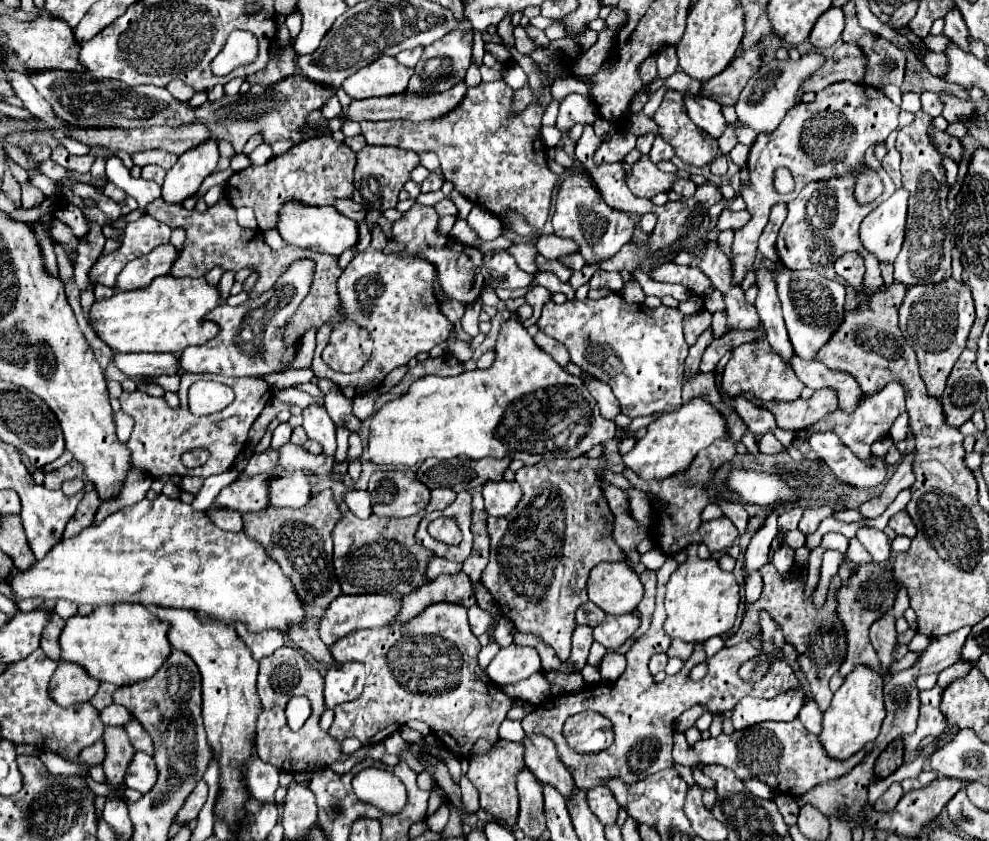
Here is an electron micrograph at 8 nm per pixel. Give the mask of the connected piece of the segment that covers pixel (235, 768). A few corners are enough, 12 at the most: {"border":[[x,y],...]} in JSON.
{"border":[[159,608],[201,672],[221,764],[217,820],[247,816],[241,770],[261,712],[259,662],[233,624]]}

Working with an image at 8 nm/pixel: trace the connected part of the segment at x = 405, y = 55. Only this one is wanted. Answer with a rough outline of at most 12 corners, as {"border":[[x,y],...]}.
{"border":[[423,48],[397,54],[397,60],[409,68],[419,62]]}

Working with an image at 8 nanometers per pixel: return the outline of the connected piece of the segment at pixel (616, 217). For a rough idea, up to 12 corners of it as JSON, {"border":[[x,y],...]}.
{"border":[[581,170],[557,190],[553,232],[587,262],[615,256],[635,222]]}

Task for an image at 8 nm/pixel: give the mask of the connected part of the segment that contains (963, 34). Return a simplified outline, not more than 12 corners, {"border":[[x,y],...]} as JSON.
{"border":[[957,8],[947,12],[943,34],[969,52],[969,32]]}

